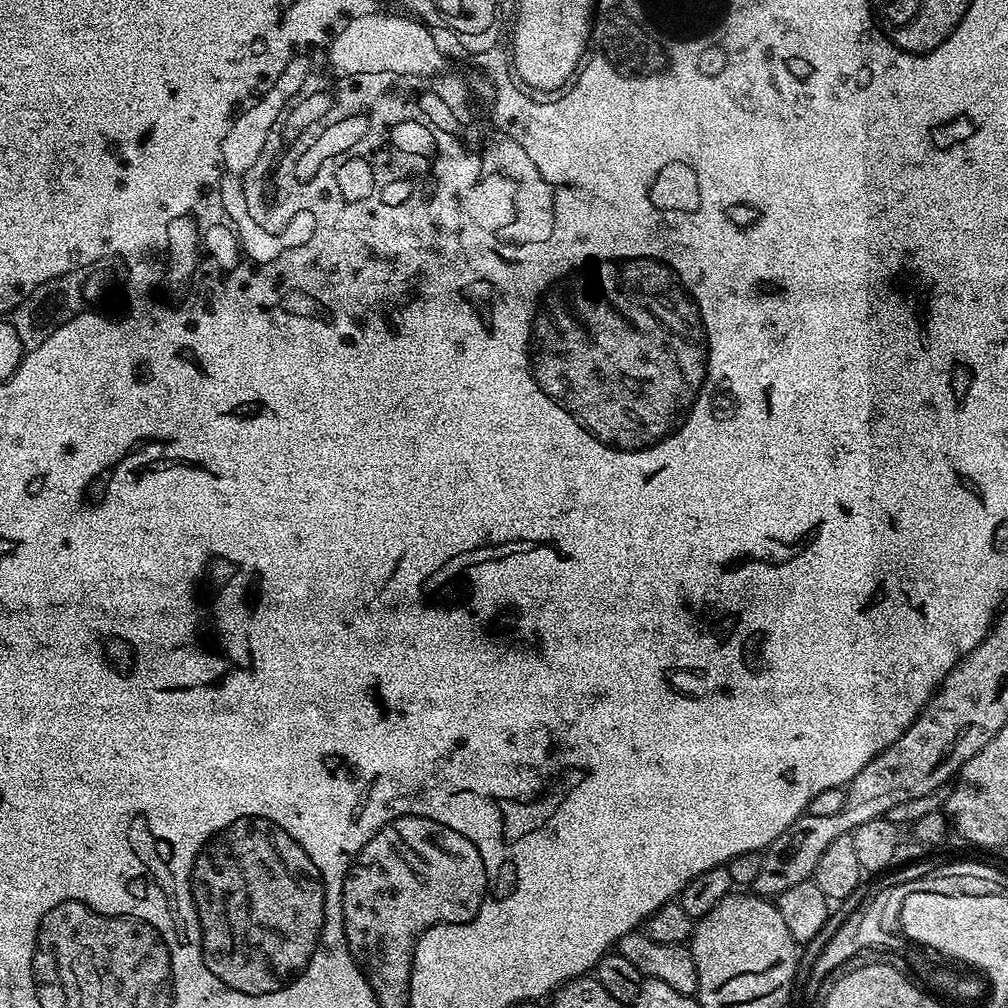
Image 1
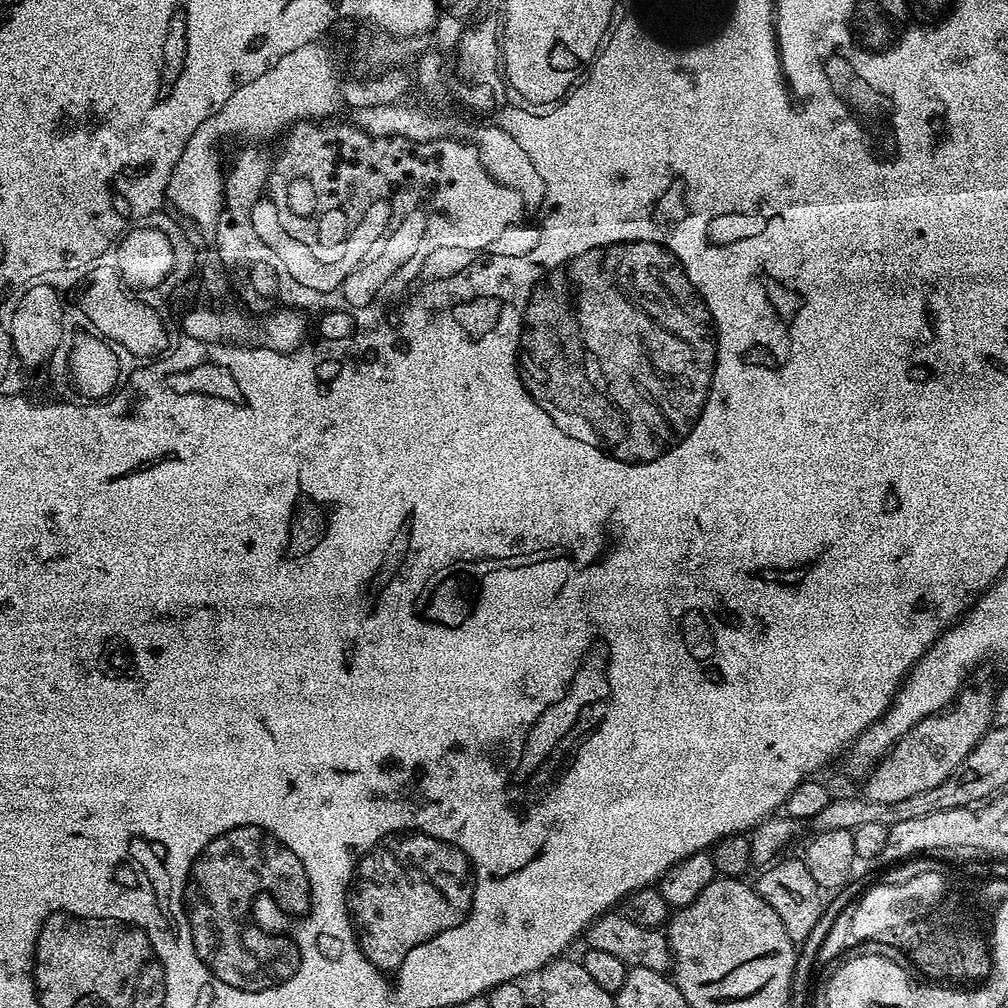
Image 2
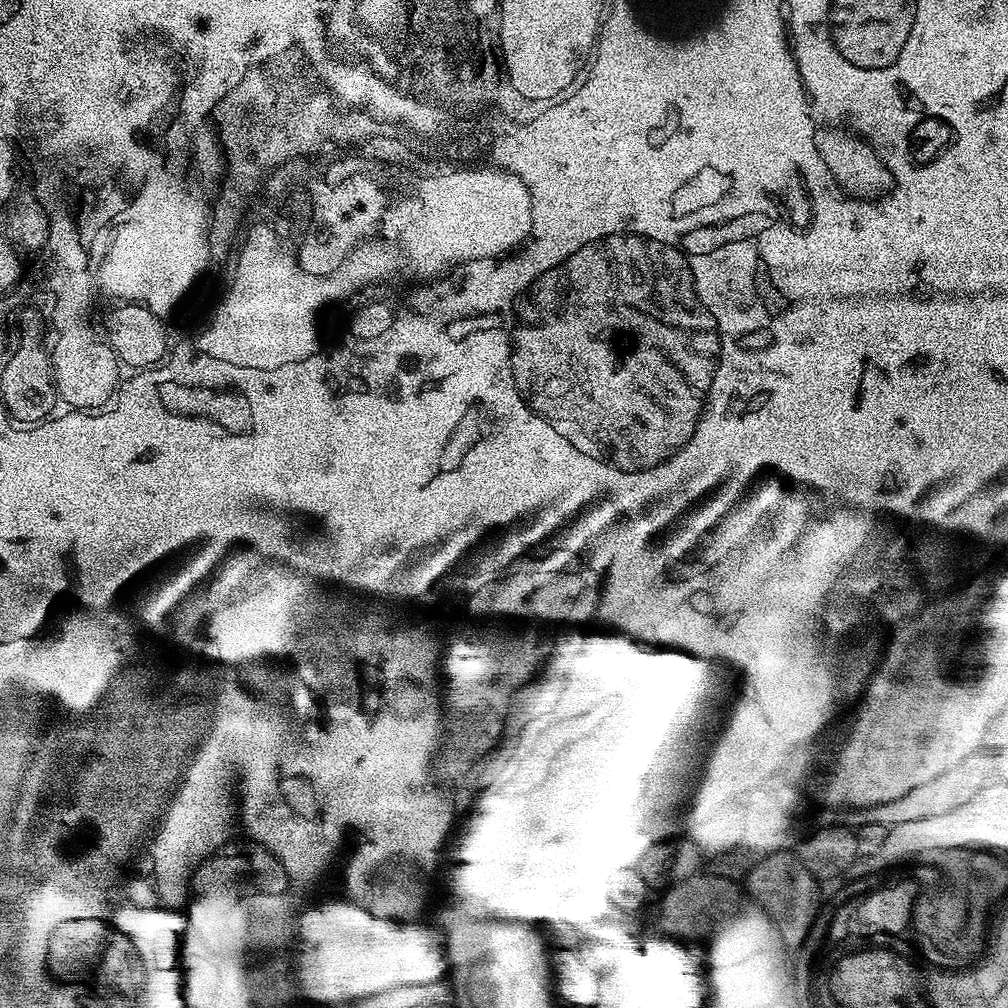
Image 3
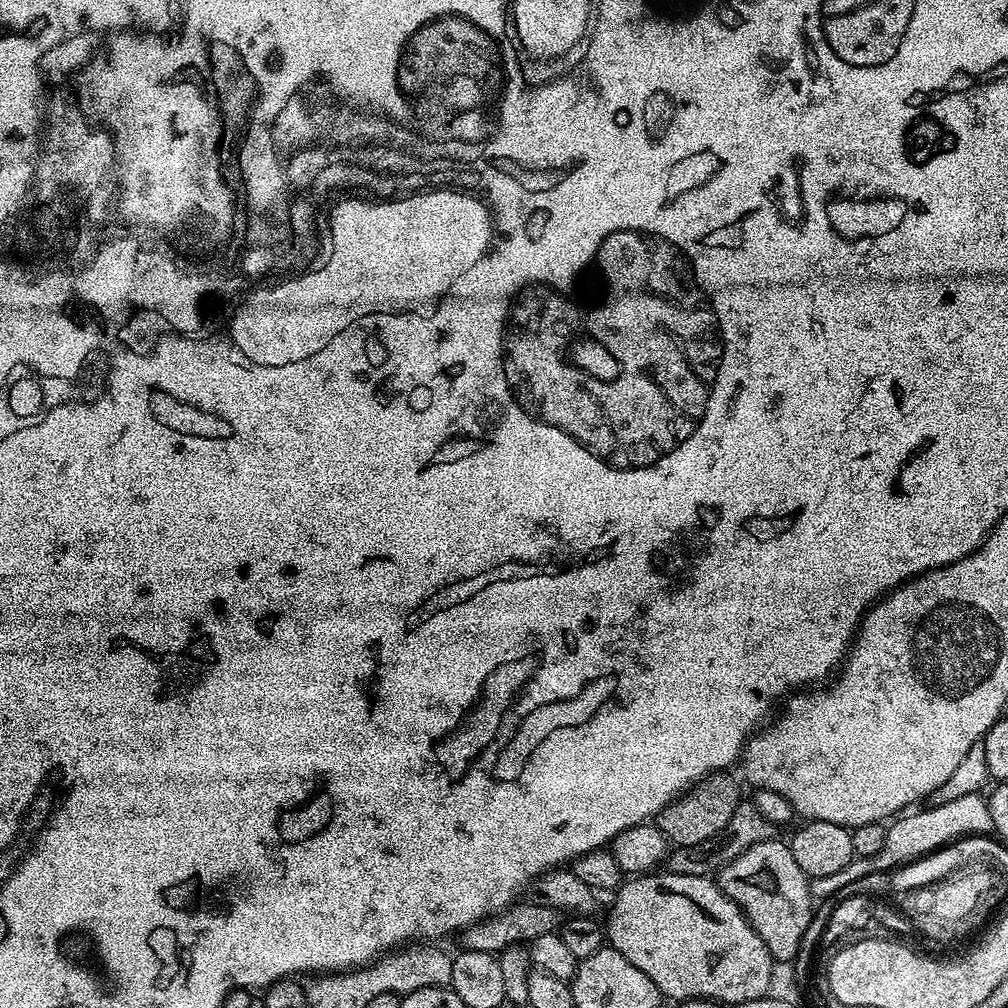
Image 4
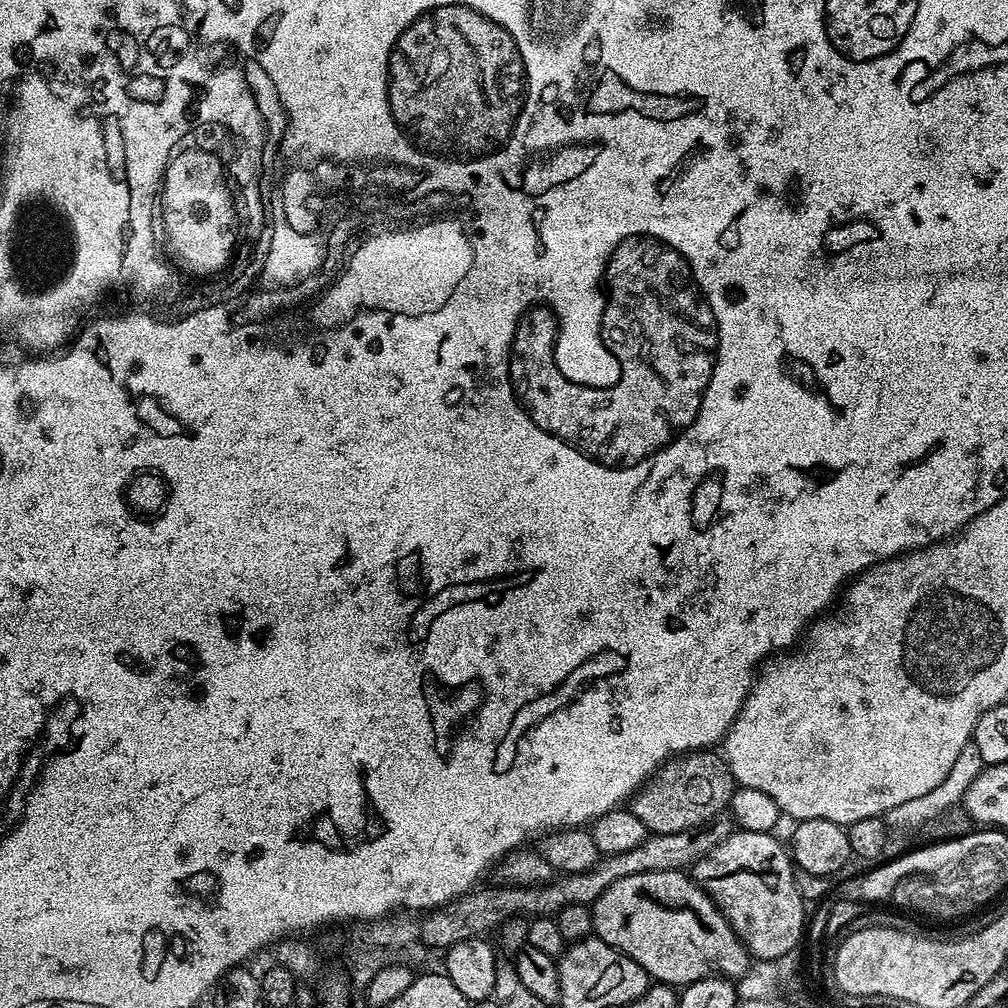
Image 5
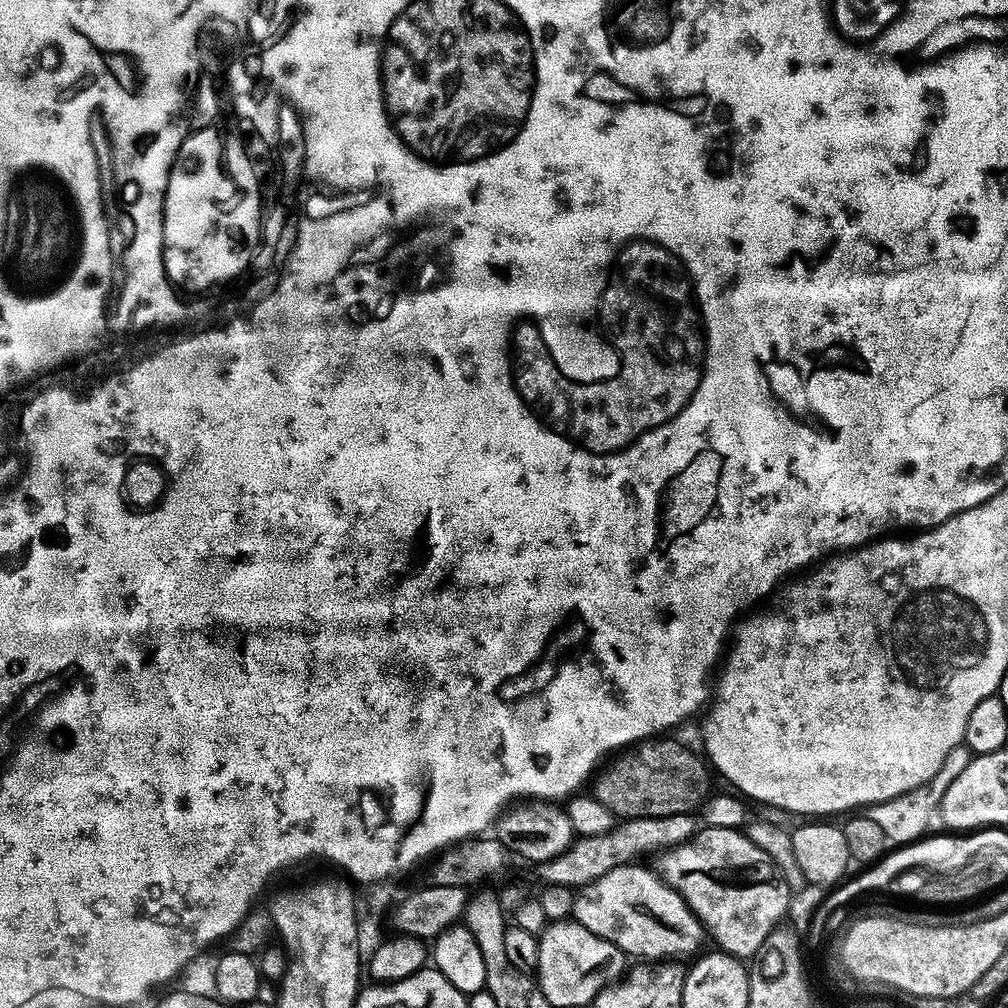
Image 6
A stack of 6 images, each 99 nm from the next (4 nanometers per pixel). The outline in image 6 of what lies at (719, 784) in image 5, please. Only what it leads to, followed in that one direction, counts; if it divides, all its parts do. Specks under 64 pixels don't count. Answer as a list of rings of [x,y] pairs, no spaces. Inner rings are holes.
[[[649,738],[631,745],[597,778],[595,800],[616,818],[683,816],[691,813],[691,808],[699,809],[703,805],[709,795],[709,769],[705,761],[700,761],[686,745],[664,739],[668,738]]]

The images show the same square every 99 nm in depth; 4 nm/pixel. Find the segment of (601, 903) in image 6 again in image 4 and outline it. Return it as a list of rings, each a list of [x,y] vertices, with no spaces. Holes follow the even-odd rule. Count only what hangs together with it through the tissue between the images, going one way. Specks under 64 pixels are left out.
[[[667,870],[661,871],[661,876],[656,876],[658,874],[641,874],[637,875],[635,878],[628,878],[621,883],[620,887],[615,889],[614,896],[616,896],[616,901],[612,904],[612,909],[608,912],[608,924],[606,920],[606,940],[611,947],[617,948],[622,955],[624,955],[627,960],[634,962],[634,966],[638,966],[638,970],[642,970],[642,974],[646,974],[646,978],[650,978],[654,982],[654,986],[659,990],[661,997],[667,998],[668,996],[673,1002],[679,1002],[681,1000],[710,1000],[713,1002],[719,1002],[721,1000],[724,1004],[736,1004],[736,1006],[743,1006],[747,1000],[759,1000],[761,998],[768,996],[768,987],[770,986],[770,976],[772,965],[774,963],[770,950],[766,946],[766,942],[762,942],[760,935],[756,933],[752,928],[752,923],[748,921],[748,917],[745,916],[742,909],[740,909],[735,902],[733,902],[725,892],[720,889],[719,883],[715,879],[709,878],[707,876],[687,876],[686,874],[678,874],[677,872],[669,872]]]

